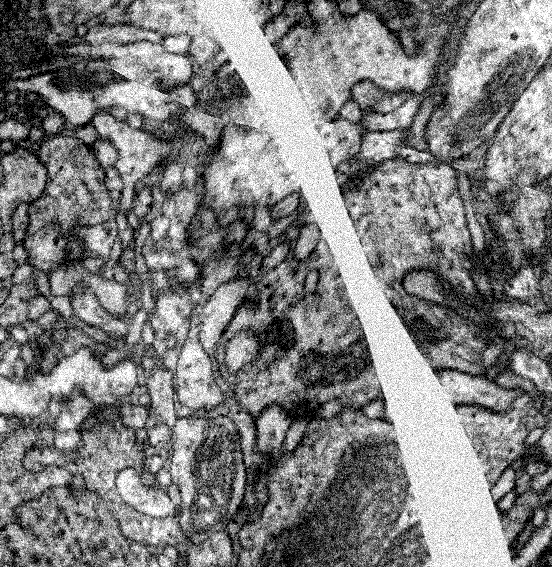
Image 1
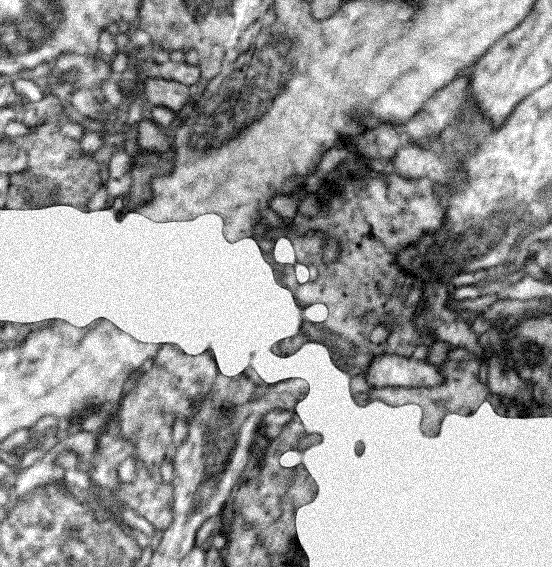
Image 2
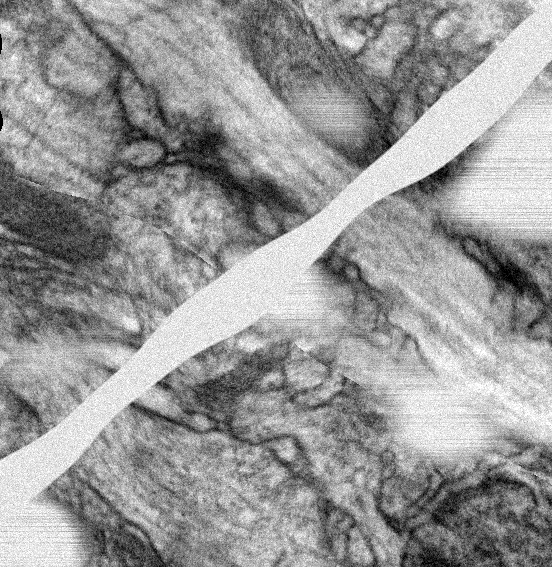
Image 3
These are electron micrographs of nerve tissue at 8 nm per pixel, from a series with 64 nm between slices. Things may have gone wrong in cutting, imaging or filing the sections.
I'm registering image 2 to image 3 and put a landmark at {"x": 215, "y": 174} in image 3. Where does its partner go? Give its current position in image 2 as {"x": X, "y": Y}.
{"x": 345, "y": 180}

